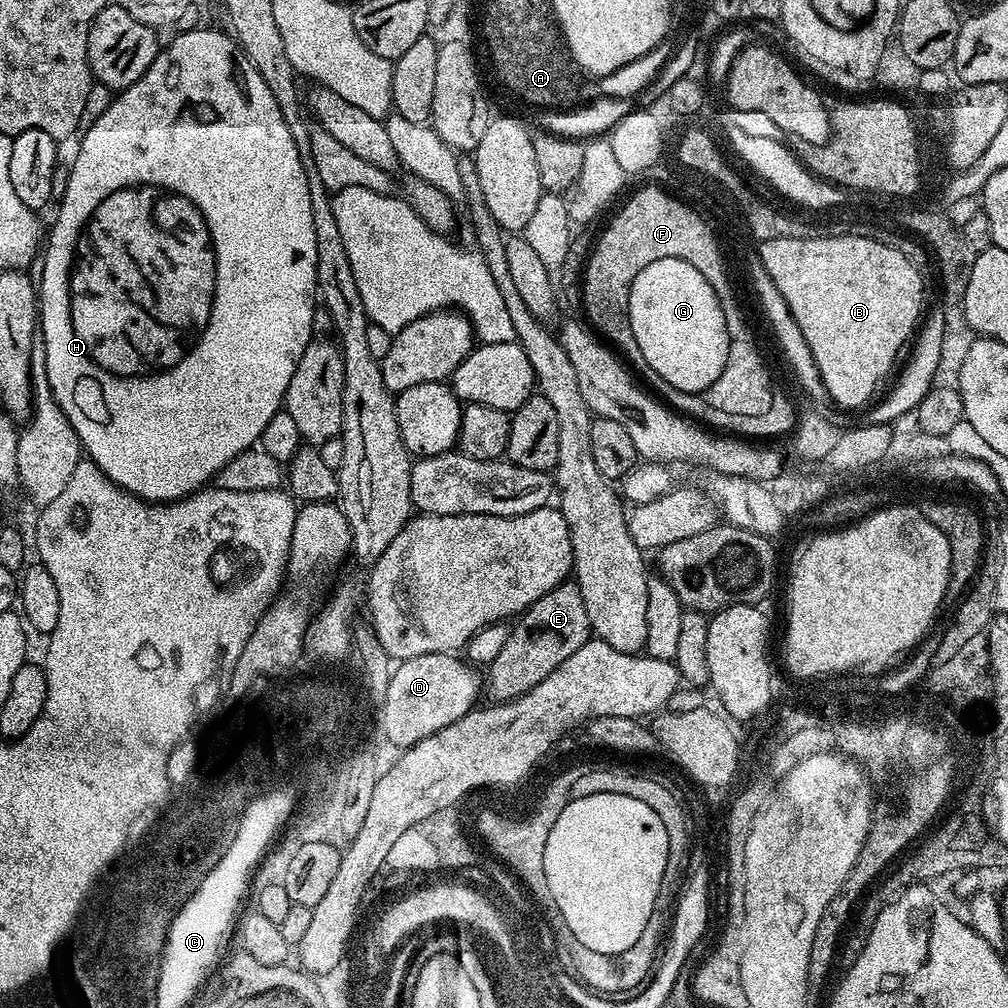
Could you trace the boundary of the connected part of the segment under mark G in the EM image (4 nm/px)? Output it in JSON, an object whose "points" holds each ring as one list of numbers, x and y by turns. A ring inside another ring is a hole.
{"points":[[658,258,658,262,650,262,638,278,634,278,630,290,630,326,634,330,634,338,638,342,638,350,642,350,642,358,646,358,648,372,662,374,670,386,683,392,697,394,707,393,709,386,722,374,722,366,728,361,728,330,730,321,724,314,724,304,716,291,682,258]]}

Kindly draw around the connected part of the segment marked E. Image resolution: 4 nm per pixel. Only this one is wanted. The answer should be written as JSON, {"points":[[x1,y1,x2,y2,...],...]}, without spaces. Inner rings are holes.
{"points":[[575,582,559,584,554,590,542,594,508,628,508,637,502,650,486,668,486,696,492,702,513,700,538,686,542,678,554,674,574,650,578,650,593,635,586,606,582,602,580,587]]}

